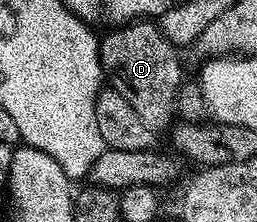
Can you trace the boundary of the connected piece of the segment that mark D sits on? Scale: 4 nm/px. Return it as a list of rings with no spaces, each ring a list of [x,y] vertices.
[[[149,19],[118,24],[106,37],[100,38],[99,44],[102,70],[113,76],[111,88],[135,107],[139,119],[143,119],[149,129],[168,130],[175,121],[177,93],[183,84],[178,46]]]

